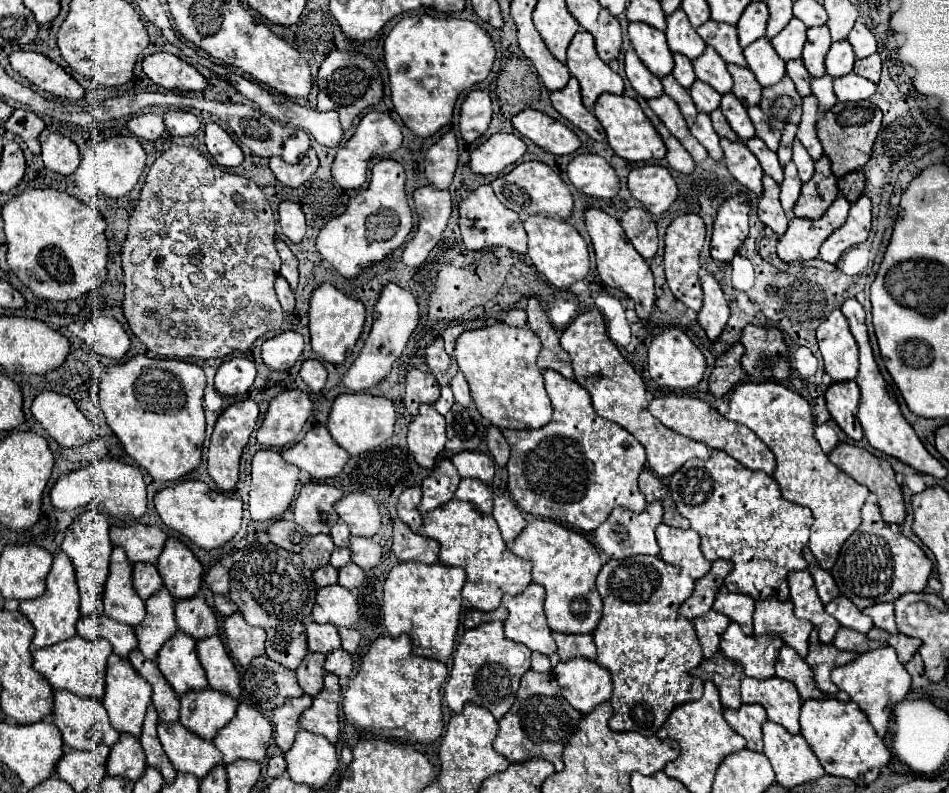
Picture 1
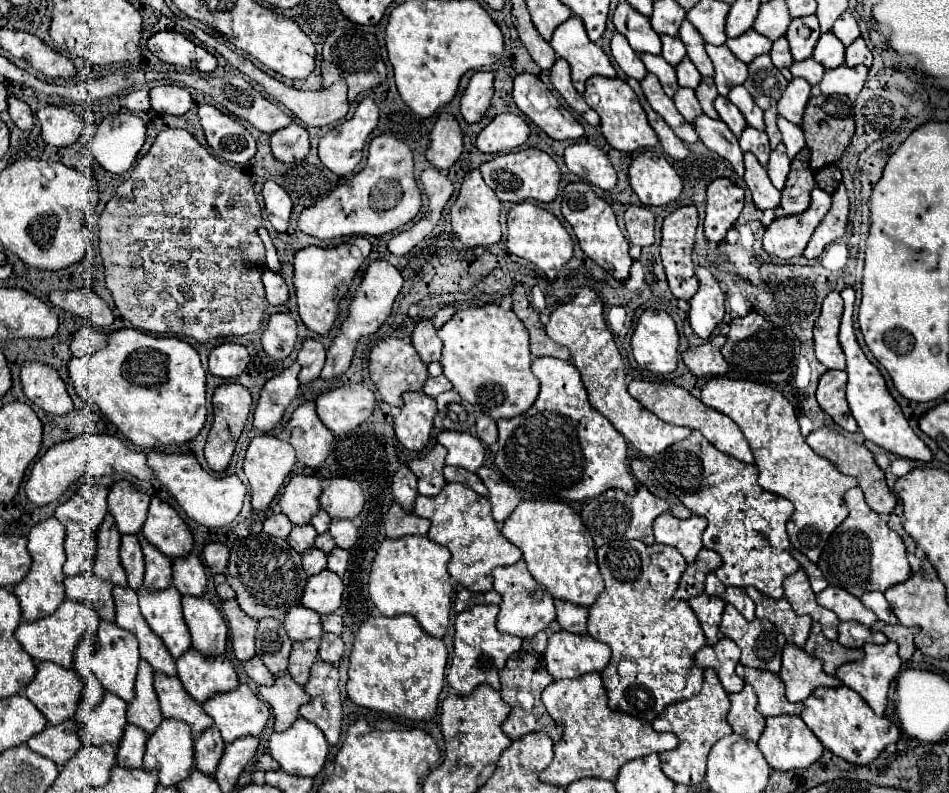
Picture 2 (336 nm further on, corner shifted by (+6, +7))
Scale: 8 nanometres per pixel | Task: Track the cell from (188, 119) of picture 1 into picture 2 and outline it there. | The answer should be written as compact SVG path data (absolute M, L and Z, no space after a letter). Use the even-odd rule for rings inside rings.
M166 84L166 86L154 86L150 90L150 106L158 114L172 114L172 116L182 116L190 110L192 98L190 92L182 86L176 84Z

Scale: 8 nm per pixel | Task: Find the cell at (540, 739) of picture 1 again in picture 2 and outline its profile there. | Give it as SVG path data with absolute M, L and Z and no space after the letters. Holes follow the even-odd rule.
M522 640L522 650L514 652L504 670L500 670L500 682L502 682L502 688L500 688L500 694L504 698L506 704L512 706L512 712L510 716L506 718L506 722L502 724L502 730L514 740L514 738L520 738L524 734L530 734L530 732L538 732L538 730L546 730L554 742L558 742L562 738L562 726L558 726L548 710L544 708L542 700L540 700L540 694L544 692L546 686L550 686L554 682L554 678L548 674L546 666L544 666L544 656L534 652L532 646L530 646L530 640Z

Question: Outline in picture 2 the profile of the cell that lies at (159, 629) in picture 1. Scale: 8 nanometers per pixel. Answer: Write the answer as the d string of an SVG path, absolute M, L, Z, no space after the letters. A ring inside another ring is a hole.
M138 532L138 540L142 544L142 552L146 558L146 574L144 574L144 586L150 590L164 590L172 584L172 560L164 554L160 554L160 550L156 550L156 546L148 544L144 534Z

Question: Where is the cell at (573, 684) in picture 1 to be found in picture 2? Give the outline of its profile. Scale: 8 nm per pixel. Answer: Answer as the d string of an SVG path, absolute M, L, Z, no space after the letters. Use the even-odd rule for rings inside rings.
M566 630L554 632L546 644L546 666L556 678L578 678L588 672L602 672L610 660L610 646L592 636L578 636Z

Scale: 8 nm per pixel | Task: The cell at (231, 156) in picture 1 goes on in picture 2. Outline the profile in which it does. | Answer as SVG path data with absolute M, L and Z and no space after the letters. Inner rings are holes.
M198 106L198 118L204 136L218 158L236 164L246 164L256 154L256 140L244 128L244 124L222 114L216 106Z

